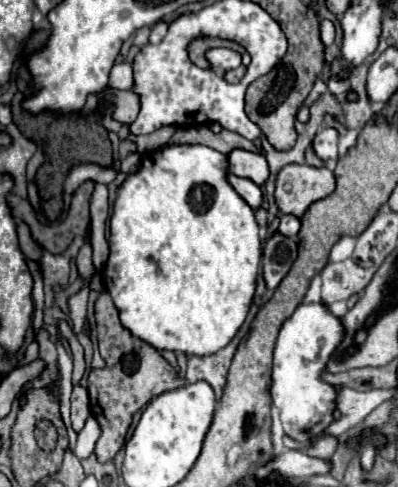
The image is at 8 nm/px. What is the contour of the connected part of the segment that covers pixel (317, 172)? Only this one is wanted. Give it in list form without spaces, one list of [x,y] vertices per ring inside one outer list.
[[[286,165],[276,181],[276,205],[280,213],[302,217],[318,199],[328,197],[336,187],[334,173],[328,167]]]

